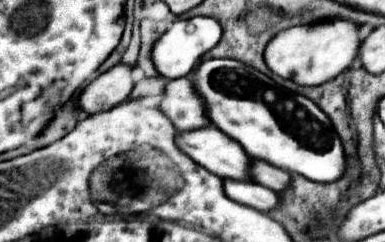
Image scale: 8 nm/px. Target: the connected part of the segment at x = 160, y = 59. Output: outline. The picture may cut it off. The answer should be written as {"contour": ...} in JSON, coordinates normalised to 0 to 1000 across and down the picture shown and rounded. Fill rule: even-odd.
{"contour":[[[496,70],[496,79],[465,79],[444,103],[444,120],[403,178],[397,194],[397,260],[413,293],[413,310],[434,326],[465,326],[481,318],[486,302],[501,293],[506,260],[543,211],[553,202],[558,178],[569,178],[579,120],[553,70]]]}

